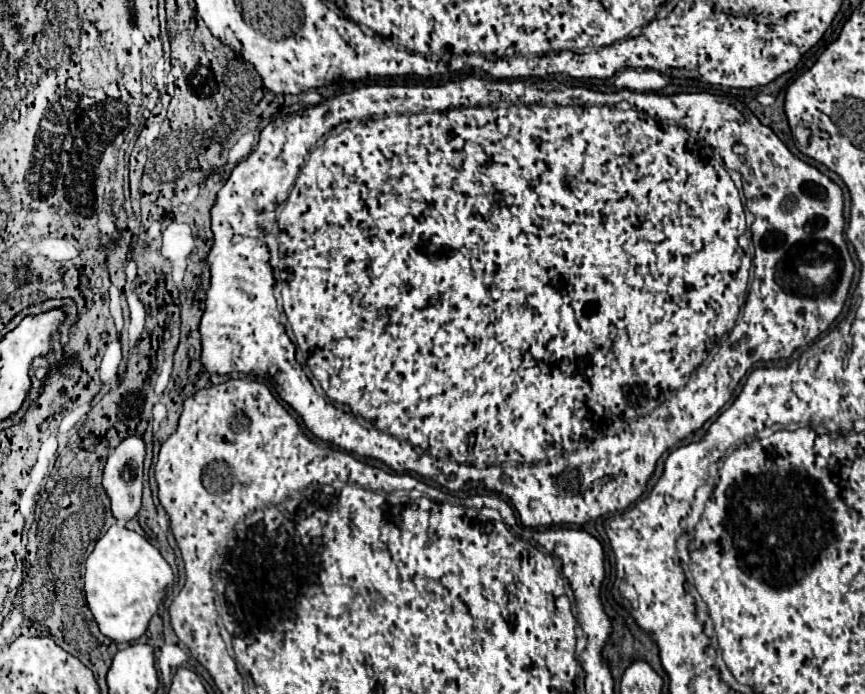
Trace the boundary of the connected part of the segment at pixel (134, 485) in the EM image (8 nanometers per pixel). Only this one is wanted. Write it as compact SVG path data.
M137 436L125 438L115 450L111 450L105 470L103 470L103 488L111 502L111 512L115 520L129 522L137 516L141 508L141 486L143 486L143 458L145 458L145 444Z

